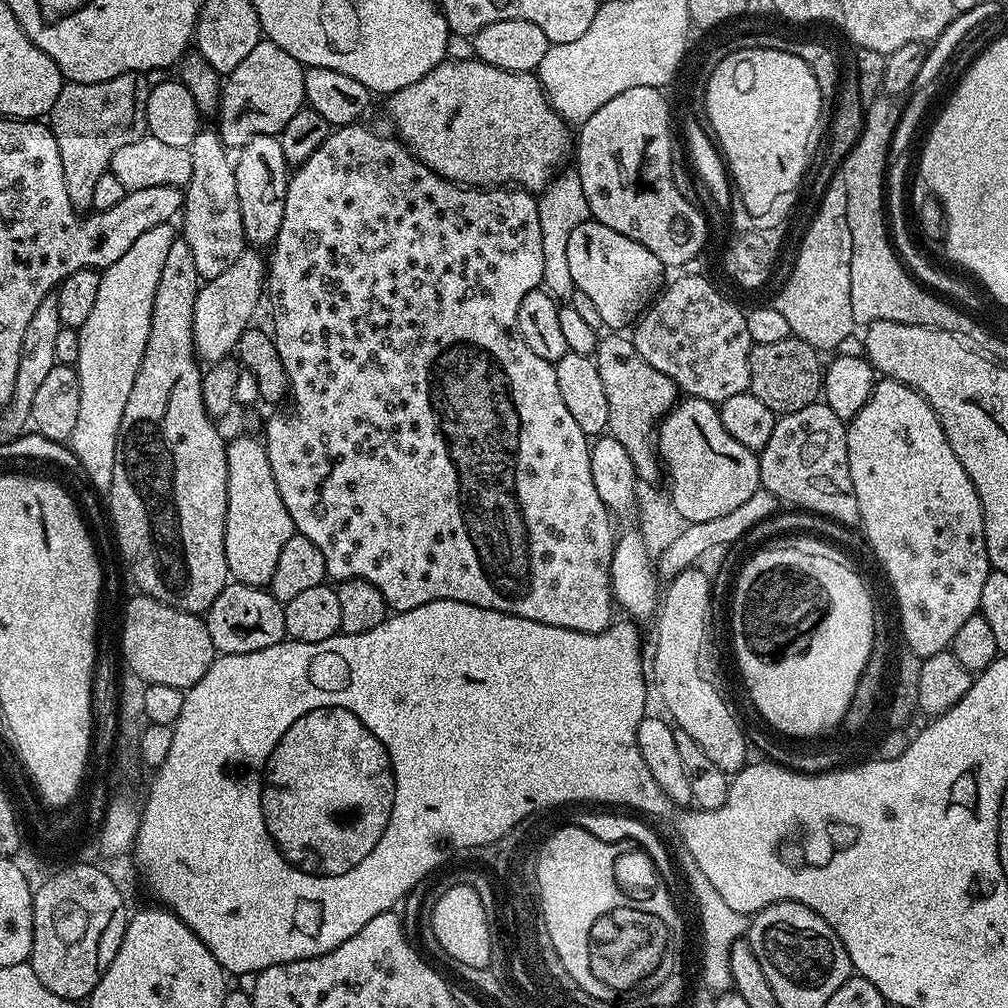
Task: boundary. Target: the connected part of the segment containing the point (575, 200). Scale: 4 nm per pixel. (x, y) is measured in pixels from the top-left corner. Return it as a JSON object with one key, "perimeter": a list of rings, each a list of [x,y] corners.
{"perimeter":[[[575,170],[561,171],[552,183],[539,193],[538,218],[542,226],[542,266],[544,267],[543,287],[557,301],[568,302],[576,291],[574,277],[570,274],[570,261],[566,259],[566,246],[570,242],[570,234],[574,234],[574,226],[586,222],[590,218],[586,194],[582,190],[580,176]]]}

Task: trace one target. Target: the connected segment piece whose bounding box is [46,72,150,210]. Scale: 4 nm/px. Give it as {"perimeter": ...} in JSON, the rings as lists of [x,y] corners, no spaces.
{"perimeter":[[[127,72],[118,78],[110,78],[106,82],[93,84],[65,83],[58,94],[58,102],[54,102],[46,123],[54,134],[54,142],[58,142],[58,154],[62,157],[62,178],[66,178],[66,194],[70,194],[70,202],[77,210],[92,208],[94,186],[102,174],[109,171],[114,153],[122,150],[122,146],[130,146],[130,142],[138,142],[148,131],[146,122],[146,102],[148,101],[149,81],[143,75]]]}

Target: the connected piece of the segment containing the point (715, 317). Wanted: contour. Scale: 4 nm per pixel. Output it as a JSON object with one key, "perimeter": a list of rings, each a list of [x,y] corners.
{"perimeter":[[[680,276],[672,285],[670,284],[657,295],[653,303],[644,309],[640,319],[636,321],[634,327],[631,329],[630,339],[633,346],[638,350],[638,354],[642,358],[646,358],[646,362],[650,362],[650,366],[654,366],[654,370],[662,370],[662,374],[666,374],[668,378],[676,383],[677,389],[685,397],[693,396],[699,400],[705,400],[719,406],[722,402],[726,402],[726,398],[734,398],[734,394],[747,392],[750,386],[750,350],[753,343],[750,338],[750,330],[746,330],[745,309],[743,307],[740,309],[730,297],[723,296],[704,276]]]}

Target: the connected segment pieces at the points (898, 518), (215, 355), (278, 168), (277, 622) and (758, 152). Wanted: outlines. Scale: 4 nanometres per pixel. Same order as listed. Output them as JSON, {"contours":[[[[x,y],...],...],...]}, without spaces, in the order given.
{"contours":[[[[887,378],[877,379],[866,406],[862,406],[862,410],[858,410],[858,414],[853,420],[847,421],[846,427],[848,429],[850,478],[854,482],[854,494],[858,498],[863,539],[872,547],[873,554],[880,559],[880,564],[884,567],[889,582],[892,583],[892,592],[896,595],[897,606],[900,607],[900,628],[904,631],[905,642],[908,643],[907,651],[921,658],[933,656],[945,651],[951,645],[954,634],[958,634],[958,629],[966,623],[966,618],[979,613],[982,586],[990,571],[986,538],[984,537],[984,511],[980,505],[978,494],[974,490],[974,482],[970,482],[970,474],[966,474],[966,470],[962,470],[962,462],[958,462],[958,454],[954,454],[954,450],[950,450],[950,442],[942,430],[942,422],[938,422],[938,414],[934,414],[930,402],[926,402],[922,393],[902,382]]],[[[245,250],[227,270],[222,270],[218,278],[201,283],[200,293],[194,302],[194,346],[197,357],[205,365],[213,366],[229,359],[236,351],[236,344],[242,334],[253,323],[252,315],[260,304],[260,295],[266,292],[266,260],[259,256],[259,251]]],[[[255,136],[250,138],[250,142],[246,142],[244,147],[235,153],[234,167],[236,169],[234,182],[238,182],[238,210],[242,210],[242,230],[244,231],[245,241],[252,246],[260,246],[256,244],[275,245],[276,235],[280,233],[280,227],[282,226],[282,214],[286,214],[286,190],[288,189],[288,177],[290,175],[290,166],[286,162],[286,154],[282,154],[282,146],[279,139],[276,136]]],[[[230,582],[222,590],[222,594],[218,594],[218,598],[214,598],[214,602],[208,608],[206,623],[210,630],[210,642],[214,642],[217,653],[222,656],[254,654],[254,650],[266,650],[266,646],[274,646],[285,639],[284,605],[279,604],[272,597],[271,591],[267,587],[255,588],[249,584]]],[[[780,49],[738,50],[718,62],[717,68],[709,76],[702,99],[705,112],[703,115],[727,163],[730,180],[739,182],[740,188],[744,188],[744,200],[748,200],[748,208],[752,208],[752,214],[763,225],[769,224],[774,218],[787,217],[793,211],[794,197],[805,183],[808,143],[811,142],[822,115],[818,82],[810,66],[802,62],[802,58],[794,58],[792,52],[783,52]]]]}

